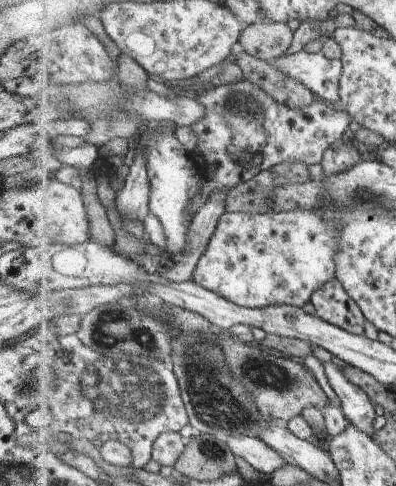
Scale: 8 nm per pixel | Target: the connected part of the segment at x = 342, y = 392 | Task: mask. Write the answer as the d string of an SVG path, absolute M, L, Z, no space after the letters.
M335 358L325 362L324 366L331 387L340 399L340 407L350 423L373 438L377 433L375 425L373 425L377 415L377 408L375 408L377 405L373 403L370 395L364 389L351 383L345 377L343 364Z

